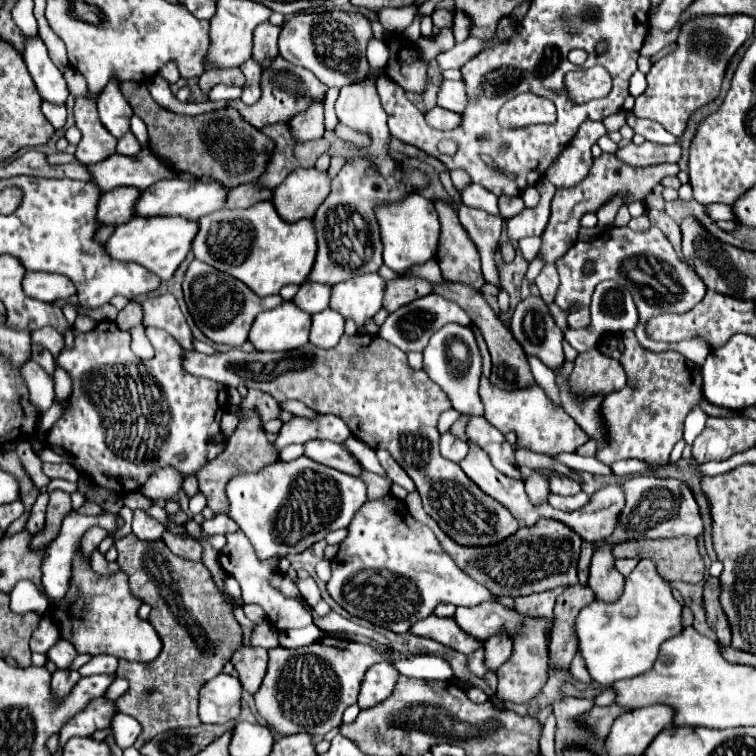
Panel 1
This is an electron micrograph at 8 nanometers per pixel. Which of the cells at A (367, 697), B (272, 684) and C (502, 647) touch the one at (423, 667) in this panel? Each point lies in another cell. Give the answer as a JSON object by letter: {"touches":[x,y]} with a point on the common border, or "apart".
{"A":{"touches":[395,667]},"B":{"touches":[406,658]},"C":"apart"}

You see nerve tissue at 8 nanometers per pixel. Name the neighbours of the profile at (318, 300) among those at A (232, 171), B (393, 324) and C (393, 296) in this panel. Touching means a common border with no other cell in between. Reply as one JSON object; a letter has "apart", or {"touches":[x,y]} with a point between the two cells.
{"A":"apart","B":"apart","C":"apart"}

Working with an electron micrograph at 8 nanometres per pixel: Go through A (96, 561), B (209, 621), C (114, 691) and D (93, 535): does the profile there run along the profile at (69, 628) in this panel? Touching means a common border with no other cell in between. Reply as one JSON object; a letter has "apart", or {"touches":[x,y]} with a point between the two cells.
{"A":{"touches":[100,573]},"B":{"touches":[159,652]},"C":"apart","D":{"touches":[82,552]}}

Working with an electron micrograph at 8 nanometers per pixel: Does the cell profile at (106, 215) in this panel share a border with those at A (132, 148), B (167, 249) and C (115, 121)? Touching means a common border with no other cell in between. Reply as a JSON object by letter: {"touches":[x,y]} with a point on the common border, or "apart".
{"A":"apart","B":{"touches":[125,222]},"C":"apart"}

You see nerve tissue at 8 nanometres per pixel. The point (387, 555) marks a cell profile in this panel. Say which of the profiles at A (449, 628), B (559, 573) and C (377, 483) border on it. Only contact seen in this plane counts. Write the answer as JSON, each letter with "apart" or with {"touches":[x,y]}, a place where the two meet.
{"A":{"touches":[419,620]},"B":{"touches":[445,550]},"C":{"touches":[380,497]}}

